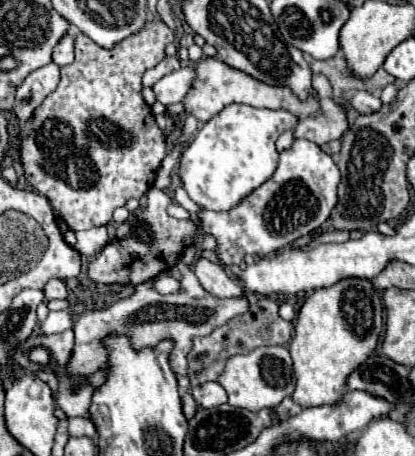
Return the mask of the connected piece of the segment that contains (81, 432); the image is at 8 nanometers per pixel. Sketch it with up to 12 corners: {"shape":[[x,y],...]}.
{"shape":[[70,418],[70,436],[96,434],[96,428],[86,418]]}

